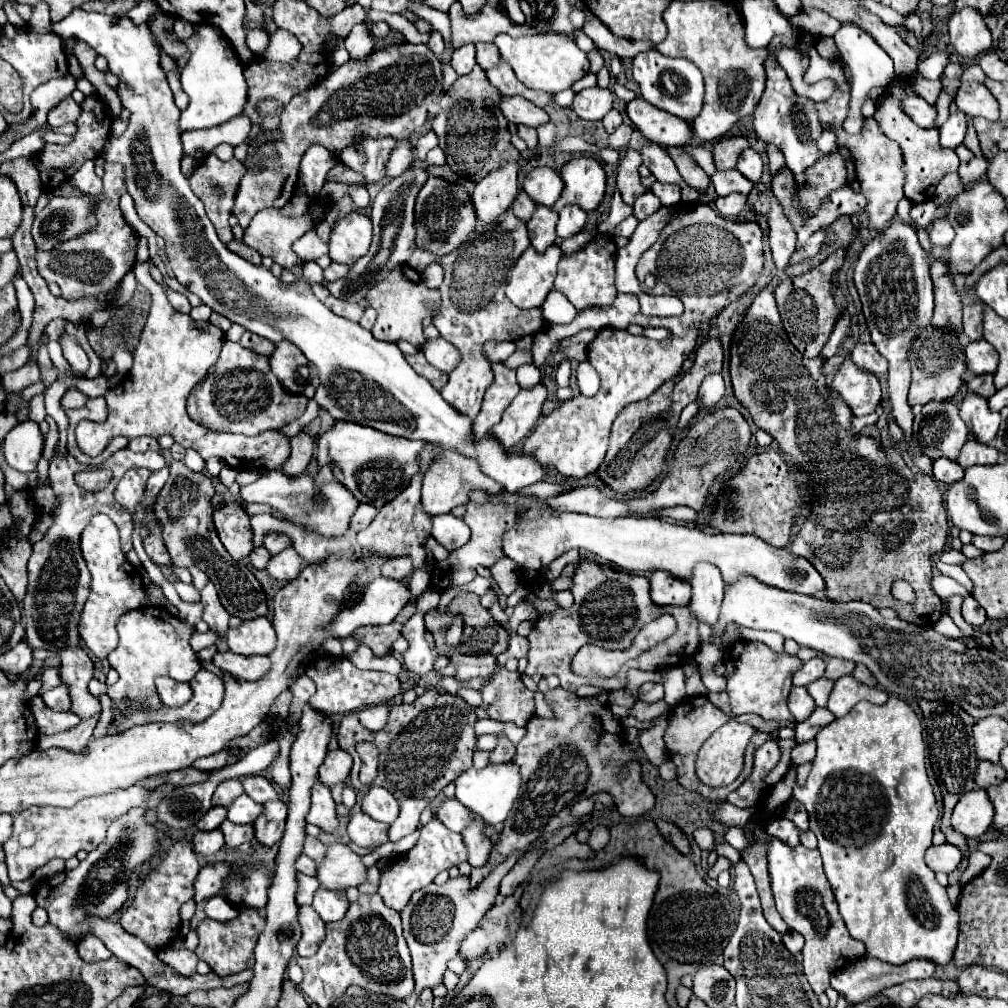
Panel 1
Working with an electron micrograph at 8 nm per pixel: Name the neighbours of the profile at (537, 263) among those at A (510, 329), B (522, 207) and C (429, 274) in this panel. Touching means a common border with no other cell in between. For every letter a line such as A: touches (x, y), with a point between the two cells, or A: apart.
A: touches (507, 281)
B: apart
C: apart

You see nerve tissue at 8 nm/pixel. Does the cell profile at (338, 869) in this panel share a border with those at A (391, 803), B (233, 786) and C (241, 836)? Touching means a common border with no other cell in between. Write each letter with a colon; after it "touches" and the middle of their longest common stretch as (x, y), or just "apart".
A: apart
B: apart
C: apart

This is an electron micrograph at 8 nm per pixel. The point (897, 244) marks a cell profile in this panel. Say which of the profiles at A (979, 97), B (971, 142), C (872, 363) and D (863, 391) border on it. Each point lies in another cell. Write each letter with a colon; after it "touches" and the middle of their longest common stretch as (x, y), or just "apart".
A: apart
B: apart
C: touches (882, 356)
D: touches (884, 392)

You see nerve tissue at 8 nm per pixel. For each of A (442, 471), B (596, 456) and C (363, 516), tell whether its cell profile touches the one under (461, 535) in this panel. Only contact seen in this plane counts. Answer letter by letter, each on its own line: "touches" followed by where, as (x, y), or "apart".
A: touches (441, 514)
B: apart
C: apart

